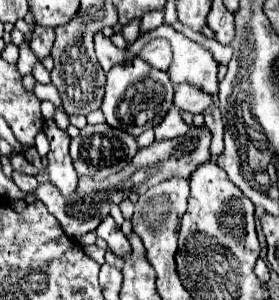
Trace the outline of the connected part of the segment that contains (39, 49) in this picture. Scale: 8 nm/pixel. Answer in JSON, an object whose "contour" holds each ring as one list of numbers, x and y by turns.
{"contour":[[38,27,32,31,32,39,30,39,30,49,34,51,34,55,42,61,44,57,50,55,54,43,54,31,50,27]]}

